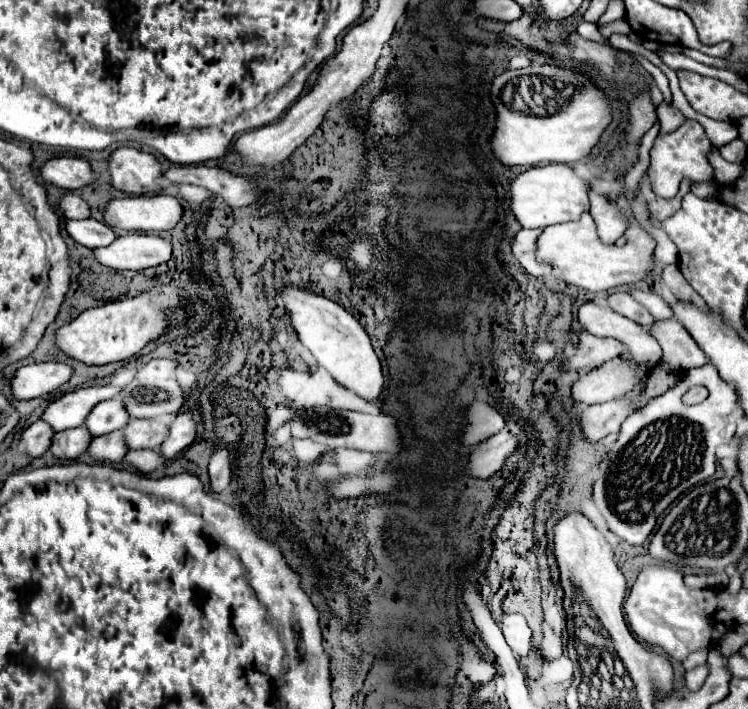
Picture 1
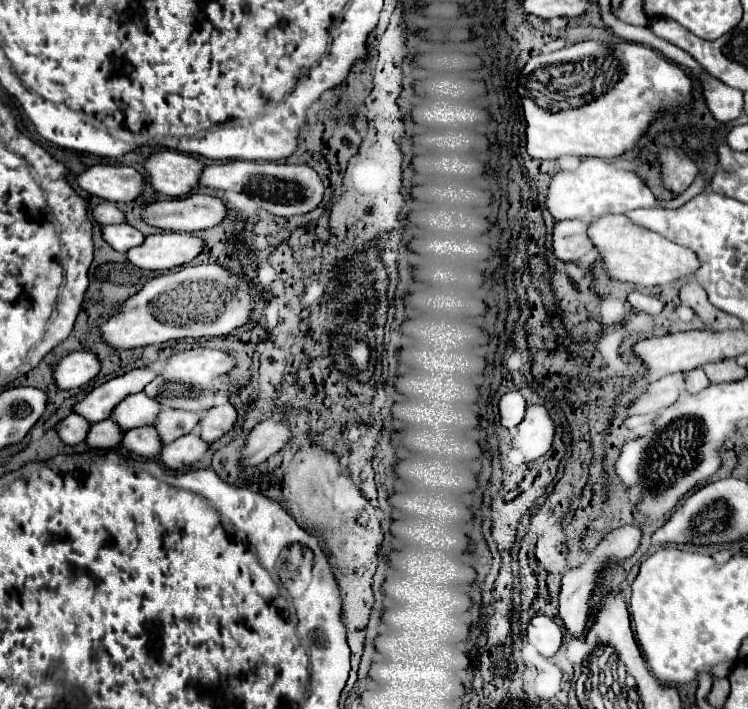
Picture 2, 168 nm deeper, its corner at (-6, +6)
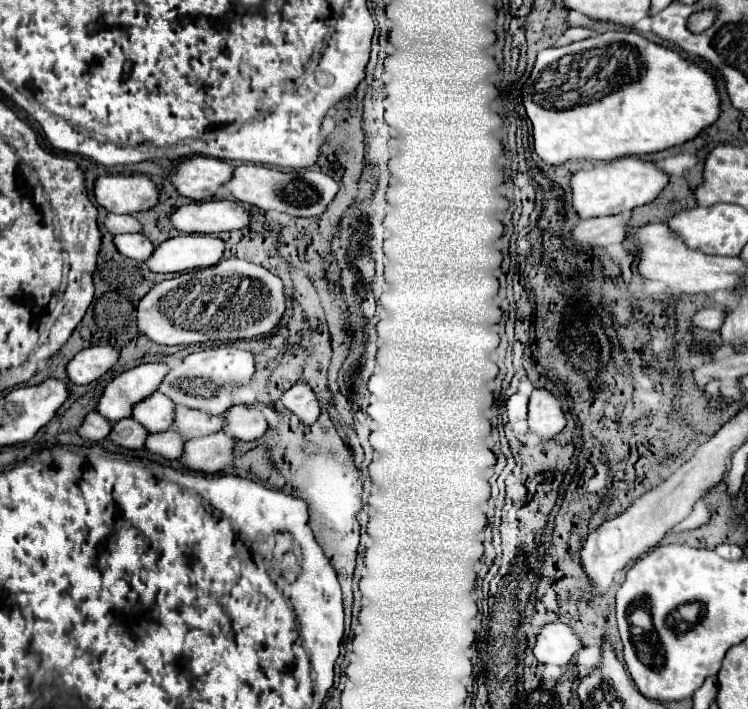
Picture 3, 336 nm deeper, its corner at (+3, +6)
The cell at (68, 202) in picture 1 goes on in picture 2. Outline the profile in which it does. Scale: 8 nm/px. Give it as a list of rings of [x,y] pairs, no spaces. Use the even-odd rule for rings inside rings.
[[[103,202],[99,206],[93,206],[91,214],[103,226],[105,224],[123,224],[125,222],[125,214],[113,202]]]

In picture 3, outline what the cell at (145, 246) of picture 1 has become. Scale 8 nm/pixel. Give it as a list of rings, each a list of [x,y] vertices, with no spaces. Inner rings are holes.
[[[180,234],[156,244],[144,264],[152,272],[186,272],[214,266],[222,258],[222,252],[224,242],[216,236]]]

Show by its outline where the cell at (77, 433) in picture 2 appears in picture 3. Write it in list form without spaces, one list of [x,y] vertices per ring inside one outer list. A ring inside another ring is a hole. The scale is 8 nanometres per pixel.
[[[90,412],[84,422],[80,424],[80,428],[76,430],[76,434],[84,440],[92,440],[92,442],[100,442],[106,438],[106,434],[110,432],[110,422],[106,418],[102,418],[96,412]]]

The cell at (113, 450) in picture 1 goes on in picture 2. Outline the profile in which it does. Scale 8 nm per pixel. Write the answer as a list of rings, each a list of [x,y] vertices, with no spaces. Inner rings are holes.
[[[143,426],[143,428],[127,430],[121,446],[145,458],[159,458],[159,450],[163,448],[163,442],[153,426]]]

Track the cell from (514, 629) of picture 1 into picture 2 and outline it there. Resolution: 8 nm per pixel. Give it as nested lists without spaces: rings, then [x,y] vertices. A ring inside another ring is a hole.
[[[535,616],[527,628],[527,640],[547,658],[555,656],[563,642],[563,628],[549,616]]]

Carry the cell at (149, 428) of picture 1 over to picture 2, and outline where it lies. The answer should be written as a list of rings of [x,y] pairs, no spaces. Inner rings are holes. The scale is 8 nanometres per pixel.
[[[163,408],[155,422],[155,428],[159,430],[161,440],[167,444],[167,442],[175,442],[175,438],[179,438],[183,434],[193,432],[199,424],[199,418],[201,418],[201,414],[195,414],[195,412]]]

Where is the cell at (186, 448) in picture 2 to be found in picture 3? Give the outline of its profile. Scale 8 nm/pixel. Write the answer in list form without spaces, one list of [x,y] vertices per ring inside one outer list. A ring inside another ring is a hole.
[[[224,432],[208,434],[202,438],[192,438],[184,442],[184,450],[178,462],[190,470],[220,472],[234,458],[232,456],[234,444],[236,442],[228,438],[228,434]]]

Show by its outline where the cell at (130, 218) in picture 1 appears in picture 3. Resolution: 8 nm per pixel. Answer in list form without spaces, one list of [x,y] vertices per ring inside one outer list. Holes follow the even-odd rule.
[[[204,200],[180,206],[168,216],[168,220],[178,232],[196,232],[194,228],[218,228],[218,230],[206,230],[206,234],[218,234],[244,228],[250,216],[240,202]]]

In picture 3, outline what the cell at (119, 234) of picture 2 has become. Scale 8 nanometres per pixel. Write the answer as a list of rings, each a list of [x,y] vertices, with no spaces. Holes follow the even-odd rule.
[[[118,234],[114,236],[114,246],[120,254],[132,260],[146,260],[154,244],[144,234]]]

